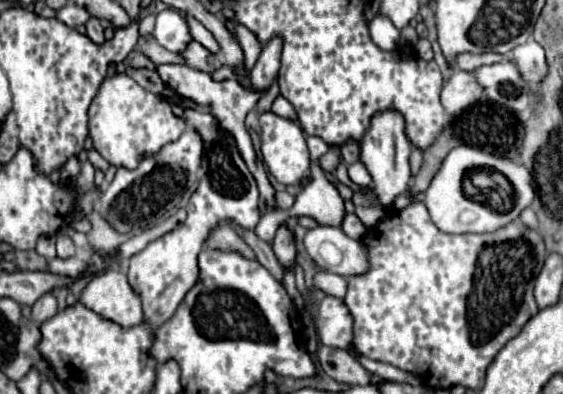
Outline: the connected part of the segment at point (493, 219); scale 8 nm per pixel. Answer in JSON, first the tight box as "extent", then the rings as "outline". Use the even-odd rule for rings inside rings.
{"extent":[424,146,534,234],"outline":[[[472,146],[454,148],[444,158],[442,168],[434,176],[430,188],[424,192],[424,204],[426,204],[426,208],[430,212],[432,222],[442,232],[448,232],[448,234],[494,232],[494,230],[506,226],[508,222],[516,220],[520,210],[526,208],[532,198],[534,198],[534,184],[532,184],[532,173],[527,168],[520,166],[520,164],[514,164],[514,162],[510,162],[506,158],[494,156],[490,152],[484,152],[480,148],[472,148]],[[482,168],[502,172],[508,178],[508,182],[514,186],[514,200],[512,200],[512,208],[510,210],[506,210],[502,206],[502,202],[494,202],[494,190],[480,190],[480,188],[476,188],[472,184],[470,174],[480,172]]]}

